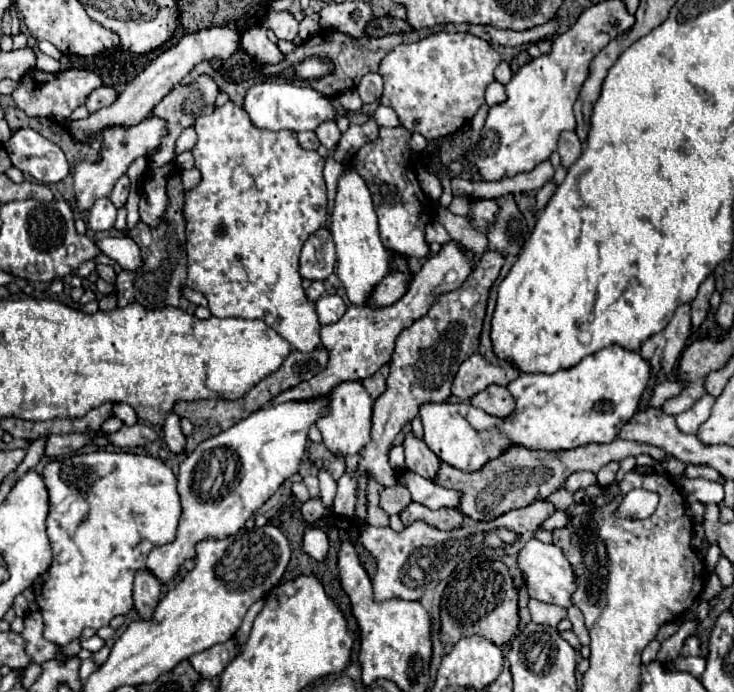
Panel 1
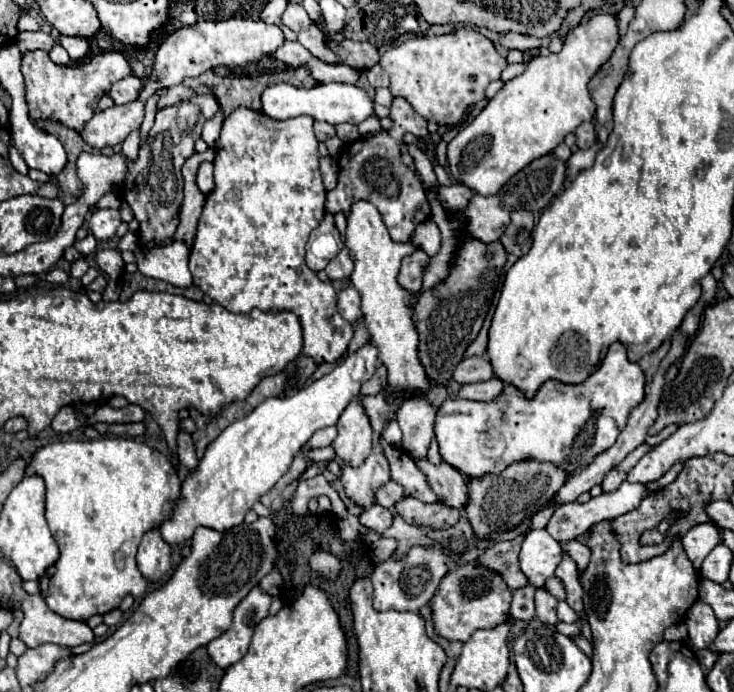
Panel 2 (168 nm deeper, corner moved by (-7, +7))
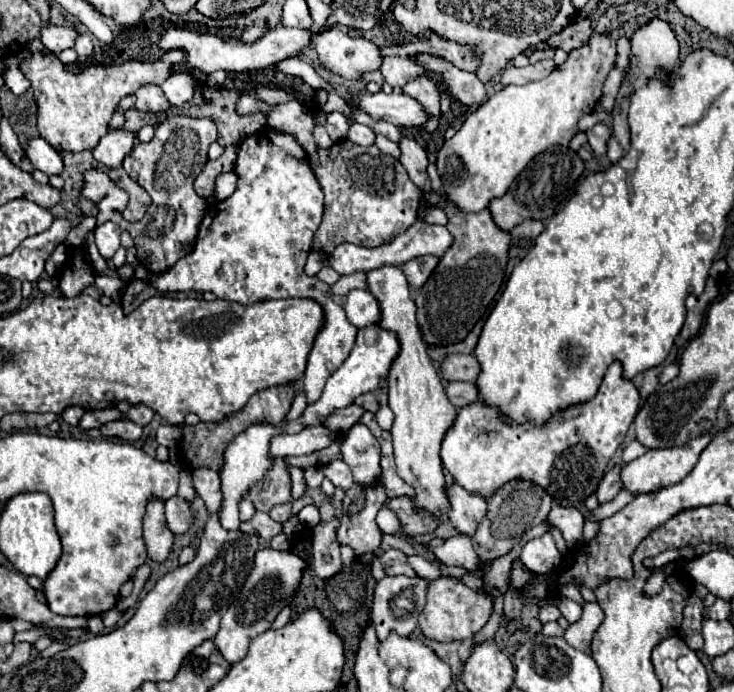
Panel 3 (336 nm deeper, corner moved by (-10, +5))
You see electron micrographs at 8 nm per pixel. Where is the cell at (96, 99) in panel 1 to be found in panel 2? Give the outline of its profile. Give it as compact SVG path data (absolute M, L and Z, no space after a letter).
M130 75L130 77L124 77L124 79L116 81L112 85L112 89L108 91L108 95L112 97L112 101L116 105L122 105L122 103L134 101L138 97L140 89L142 89L142 81L138 77L134 77L134 75Z

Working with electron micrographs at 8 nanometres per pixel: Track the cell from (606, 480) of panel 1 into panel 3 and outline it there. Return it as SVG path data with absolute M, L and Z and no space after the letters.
M611 467L603 481L599 483L599 489L597 489L597 499L599 499L599 505L611 501L617 493L621 491L621 479L619 479L619 467Z

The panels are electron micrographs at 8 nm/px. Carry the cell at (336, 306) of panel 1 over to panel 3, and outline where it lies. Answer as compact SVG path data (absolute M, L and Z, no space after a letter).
M355 289L347 295L345 313L347 313L347 319L359 329L379 323L381 319L379 301L371 295L371 291L361 291L361 289Z

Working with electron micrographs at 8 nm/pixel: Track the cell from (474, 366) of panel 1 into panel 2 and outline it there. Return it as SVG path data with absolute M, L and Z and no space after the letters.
M468 357L468 359L460 361L460 365L454 369L452 377L456 383L468 385L468 383L488 381L494 377L494 373L492 373L492 365L486 357Z

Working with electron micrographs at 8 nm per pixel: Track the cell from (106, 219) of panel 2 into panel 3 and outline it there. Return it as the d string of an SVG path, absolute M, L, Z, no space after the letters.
M107 221L95 229L95 245L105 259L111 259L115 255L115 251L119 249L119 235L121 235L119 225L115 225L111 221Z

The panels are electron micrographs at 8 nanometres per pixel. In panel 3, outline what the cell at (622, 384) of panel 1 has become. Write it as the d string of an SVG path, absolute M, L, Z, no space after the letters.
M613 363L603 377L599 393L591 401L559 411L543 427L511 429L509 425L505 425L505 421L501 419L501 413L495 407L487 407L479 401L463 407L455 419L455 427L447 431L443 445L441 445L443 467L451 473L457 485L461 485L465 491L479 495L483 499L489 499L491 495L495 495L495 491L501 485L513 479L523 479L547 491L557 505L579 507L589 495L597 491L597 485L603 479L607 463L611 461L615 451L623 445L625 433L629 425L633 423L637 409L639 409L639 391L635 389L631 381L623 379L621 371L623 371L621 363Z

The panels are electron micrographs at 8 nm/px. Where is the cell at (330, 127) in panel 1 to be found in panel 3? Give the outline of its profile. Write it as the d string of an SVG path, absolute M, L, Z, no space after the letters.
M351 123L351 129L349 129L349 135L347 139L351 143L357 143L357 145L373 145L375 141L375 133L367 127L367 125L361 125L361 123Z

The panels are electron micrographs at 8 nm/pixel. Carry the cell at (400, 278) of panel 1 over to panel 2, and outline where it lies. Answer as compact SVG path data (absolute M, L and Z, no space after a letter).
M420 249L414 251L412 255L404 257L402 269L398 273L400 287L408 289L410 293L418 293L420 287L422 287L422 275L424 275L424 269L426 269L428 261L430 261L430 257Z

